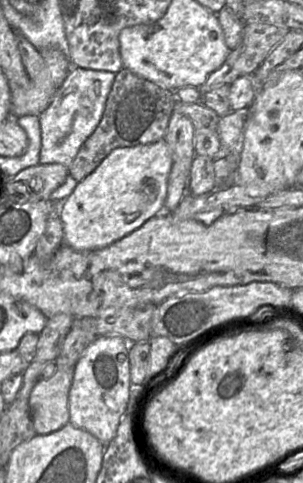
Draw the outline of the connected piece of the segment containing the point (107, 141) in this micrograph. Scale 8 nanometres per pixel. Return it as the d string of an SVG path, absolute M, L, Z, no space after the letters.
M122 68L116 73L102 118L68 168L69 174L80 183L99 166L112 150L150 144L164 139L177 100L175 91Z

